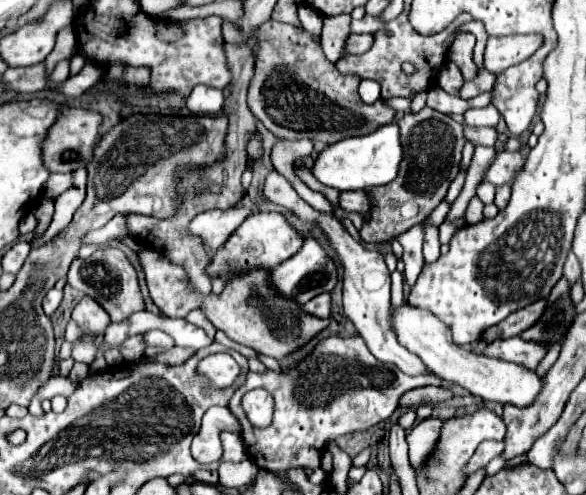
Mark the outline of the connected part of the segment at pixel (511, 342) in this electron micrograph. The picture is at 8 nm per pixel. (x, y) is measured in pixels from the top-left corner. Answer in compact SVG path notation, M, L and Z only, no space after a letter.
M522 337L494 341L484 351L484 355L488 355L488 357L506 359L506 361L520 361L520 365L524 365L528 369L536 369L546 353L548 353L548 345L538 343L538 341L526 341Z

